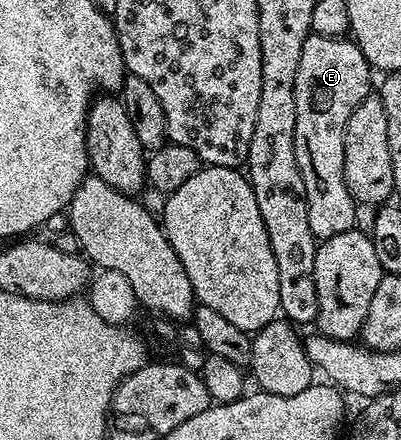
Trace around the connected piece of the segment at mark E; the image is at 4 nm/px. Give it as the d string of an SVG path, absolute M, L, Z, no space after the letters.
M310 34L302 46L302 58L298 62L298 74L294 78L294 106L296 125L294 126L294 154L298 158L298 170L306 186L306 202L310 214L310 230L317 241L334 238L334 234L346 234L357 227L356 199L350 194L344 177L344 143L346 142L346 122L350 114L370 94L368 83L373 73L368 59L356 45L356 41L343 36L318 36Z

